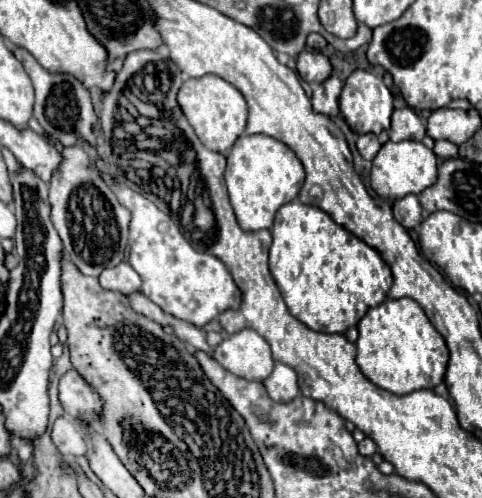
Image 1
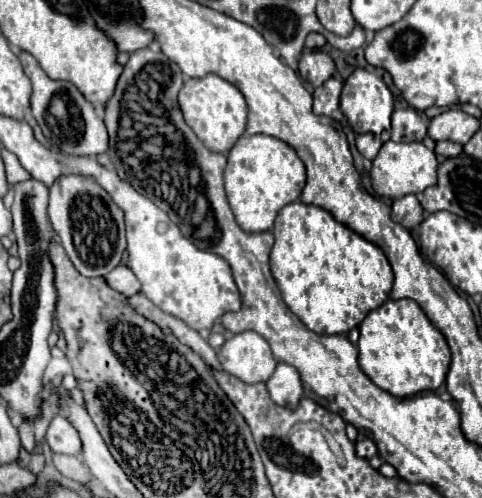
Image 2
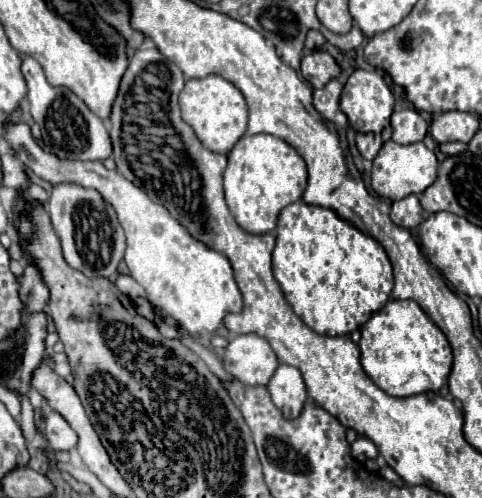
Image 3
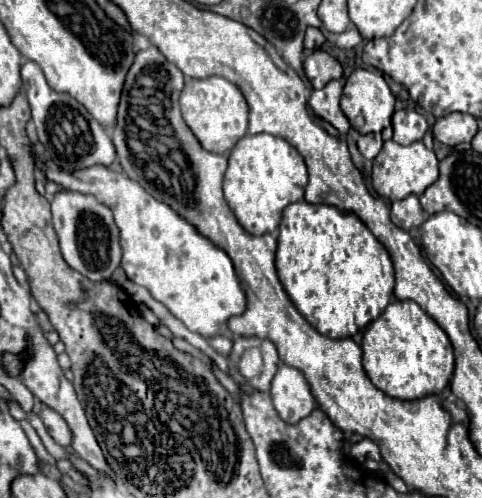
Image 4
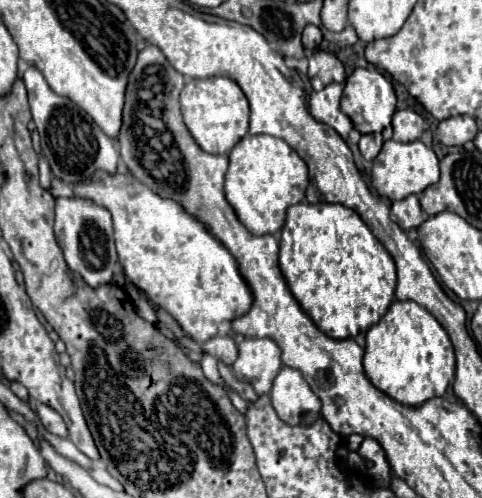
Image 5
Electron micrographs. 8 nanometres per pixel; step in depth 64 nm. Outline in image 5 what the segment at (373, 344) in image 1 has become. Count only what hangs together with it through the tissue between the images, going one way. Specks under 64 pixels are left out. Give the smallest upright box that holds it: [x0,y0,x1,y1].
[364,300,454,406]

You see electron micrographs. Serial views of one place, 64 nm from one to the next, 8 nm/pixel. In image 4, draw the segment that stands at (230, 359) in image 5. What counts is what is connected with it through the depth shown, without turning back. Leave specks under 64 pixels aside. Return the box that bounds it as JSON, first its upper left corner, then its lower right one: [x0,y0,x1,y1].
[208,336,232,358]

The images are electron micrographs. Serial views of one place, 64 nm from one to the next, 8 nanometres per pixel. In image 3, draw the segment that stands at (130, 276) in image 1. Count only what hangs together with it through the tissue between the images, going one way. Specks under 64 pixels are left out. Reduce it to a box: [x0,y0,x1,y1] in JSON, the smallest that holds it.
[114,276,146,298]

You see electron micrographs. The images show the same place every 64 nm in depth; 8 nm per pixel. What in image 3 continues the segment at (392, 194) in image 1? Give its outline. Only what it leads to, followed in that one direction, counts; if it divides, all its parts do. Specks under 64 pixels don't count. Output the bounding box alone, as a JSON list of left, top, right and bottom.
[372,140,438,200]

